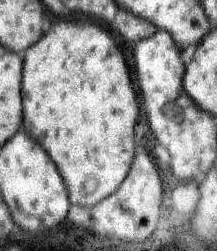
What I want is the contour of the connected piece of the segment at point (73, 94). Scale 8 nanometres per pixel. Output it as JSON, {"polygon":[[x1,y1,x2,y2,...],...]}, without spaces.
{"polygon":[[94,22,52,24,46,36,22,52,21,76,23,125,26,132,49,154,67,188,72,205,94,206,122,184,134,158,134,126,138,122,138,98,112,36]]}

